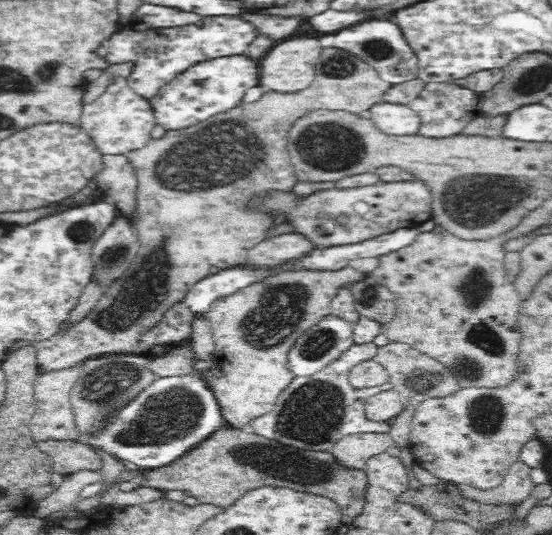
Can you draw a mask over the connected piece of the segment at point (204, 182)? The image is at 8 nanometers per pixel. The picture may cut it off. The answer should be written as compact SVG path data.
M326 47L321 51L321 57L329 60L315 67L314 83L308 89L302 89L298 93L268 91L256 103L238 105L194 127L168 131L160 138L148 140L142 149L125 154L130 167L134 170L134 177L137 177L136 209L132 223L141 242L140 248L130 267L106 287L98 303L87 311L85 318L66 325L47 341L34 342L39 372L53 372L81 366L92 357L138 353L138 351L140 351L138 354L145 354L144 351L146 354L150 353L142 344L145 333L152 331L164 319L164 313L174 303L182 302L191 287L213 275L212 267L218 267L219 271L244 268L248 249L268 237L272 219L260 213L246 213L246 211L242 211L242 215L234 215L234 209L240 209L240 205L248 199L252 191L286 189L286 187L290 189L298 181L292 173L290 153L286 153L286 139L290 135L290 127L310 111L328 109L328 111L348 111L358 115L370 109L374 103L382 103L384 93L390 89L391 84L384 81L376 69L366 61L358 59L356 55L350 55L348 51Z

